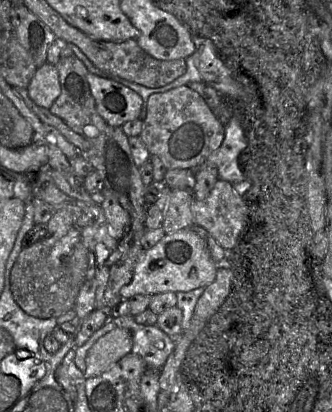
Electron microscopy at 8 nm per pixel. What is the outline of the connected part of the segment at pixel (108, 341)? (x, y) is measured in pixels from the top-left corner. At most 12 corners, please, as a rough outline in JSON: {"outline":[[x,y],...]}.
{"outline":[[115,328],[86,356],[85,378],[98,376],[132,352],[131,333]]}

